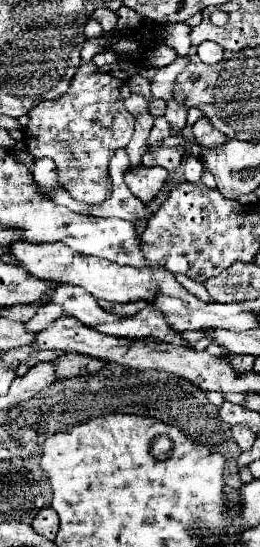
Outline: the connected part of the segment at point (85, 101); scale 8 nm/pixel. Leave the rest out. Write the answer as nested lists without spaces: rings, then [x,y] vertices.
[[[93,61],[81,63],[81,67],[77,69],[77,73],[75,73],[75,77],[73,77],[73,81],[71,81],[69,91],[67,91],[63,97],[55,99],[55,101],[43,101],[43,103],[39,103],[35,109],[29,111],[29,119],[31,119],[29,125],[23,129],[23,137],[27,137],[25,143],[27,143],[29,153],[31,153],[33,157],[51,157],[51,159],[55,161],[57,171],[59,171],[59,183],[63,183],[63,187],[71,193],[73,199],[83,201],[83,203],[87,203],[87,205],[99,205],[99,203],[103,203],[103,201],[111,195],[111,179],[109,179],[109,169],[107,169],[107,167],[109,167],[109,161],[111,161],[111,157],[115,155],[115,151],[119,151],[121,147],[125,147],[125,145],[129,143],[129,139],[131,139],[131,135],[133,135],[133,127],[135,127],[135,123],[137,123],[137,119],[123,107],[123,101],[119,101],[119,79],[115,79],[115,77],[109,75],[109,73],[97,73],[97,65],[95,65]]]

